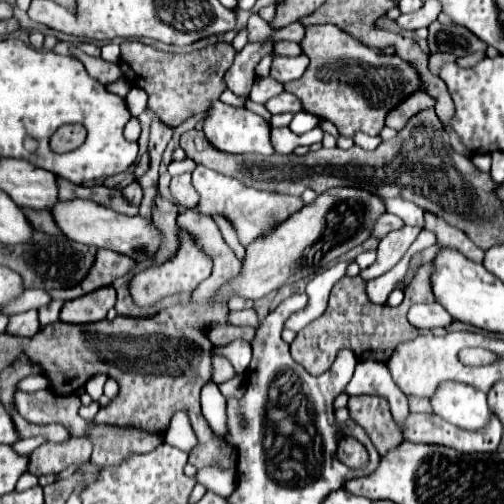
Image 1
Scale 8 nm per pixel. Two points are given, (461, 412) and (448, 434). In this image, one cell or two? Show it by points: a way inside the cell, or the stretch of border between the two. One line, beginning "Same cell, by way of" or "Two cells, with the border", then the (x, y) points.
Two cells, with the border (434, 414), (461, 429), (472, 432), (486, 429), (487, 425), (490, 425), (490, 422), (495, 417)

